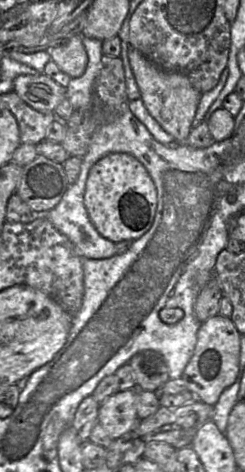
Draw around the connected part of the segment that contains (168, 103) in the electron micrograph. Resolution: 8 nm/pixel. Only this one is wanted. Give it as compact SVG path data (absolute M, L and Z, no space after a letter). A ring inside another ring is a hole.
M130 45L128 46L128 59L141 94L141 100L150 115L174 137L177 144L185 143L192 129L202 94L193 87L185 75L159 68Z

